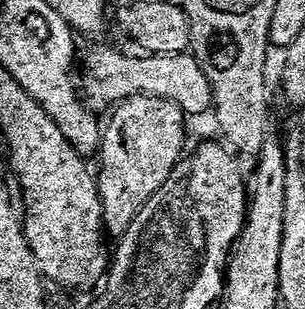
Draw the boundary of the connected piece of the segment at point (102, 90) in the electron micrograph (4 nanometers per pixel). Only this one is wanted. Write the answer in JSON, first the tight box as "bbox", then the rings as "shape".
{"bbox":[86,43,213,116],"shape":[[[96,43],[86,51],[86,67],[90,82],[86,87],[89,93],[104,101],[119,103],[136,94],[155,95],[173,101],[190,116],[211,110],[213,106],[213,84],[209,74],[200,68],[199,63],[189,52],[176,54],[124,53],[110,45]]]}

